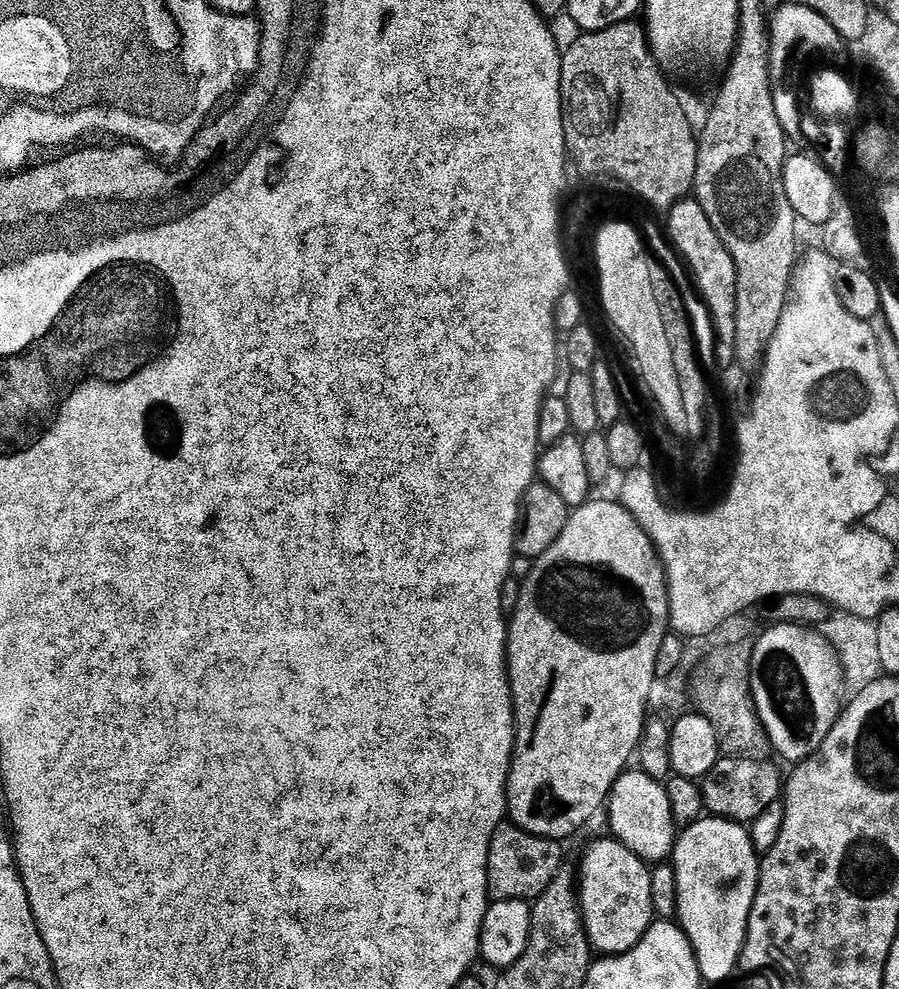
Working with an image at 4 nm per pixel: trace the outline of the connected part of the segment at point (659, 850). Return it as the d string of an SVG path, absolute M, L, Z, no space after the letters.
M625 770L616 779L616 784L612 787L612 794L606 801L606 813L608 812L608 824L612 827L611 835L625 844L635 856L640 857L645 862L664 862L671 857L672 849L676 847L678 839L678 825L672 818L670 810L670 798L668 789L661 781L648 777L641 770Z

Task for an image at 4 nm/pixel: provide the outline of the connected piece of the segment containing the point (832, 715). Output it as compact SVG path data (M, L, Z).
M779 624L769 627L769 632L764 632L753 643L750 648L750 663L748 673L750 674L750 699L756 704L756 713L760 715L760 725L764 727L764 732L768 736L768 741L772 743L773 753L777 757L781 756L784 760L792 760L791 762L799 762L801 760L809 760L811 756L819 753L822 742L826 742L826 738L830 734L830 730L840 718L842 711L842 694L844 690L844 674L837 663L836 652L826 638L819 635L815 627L804 627L798 624Z

